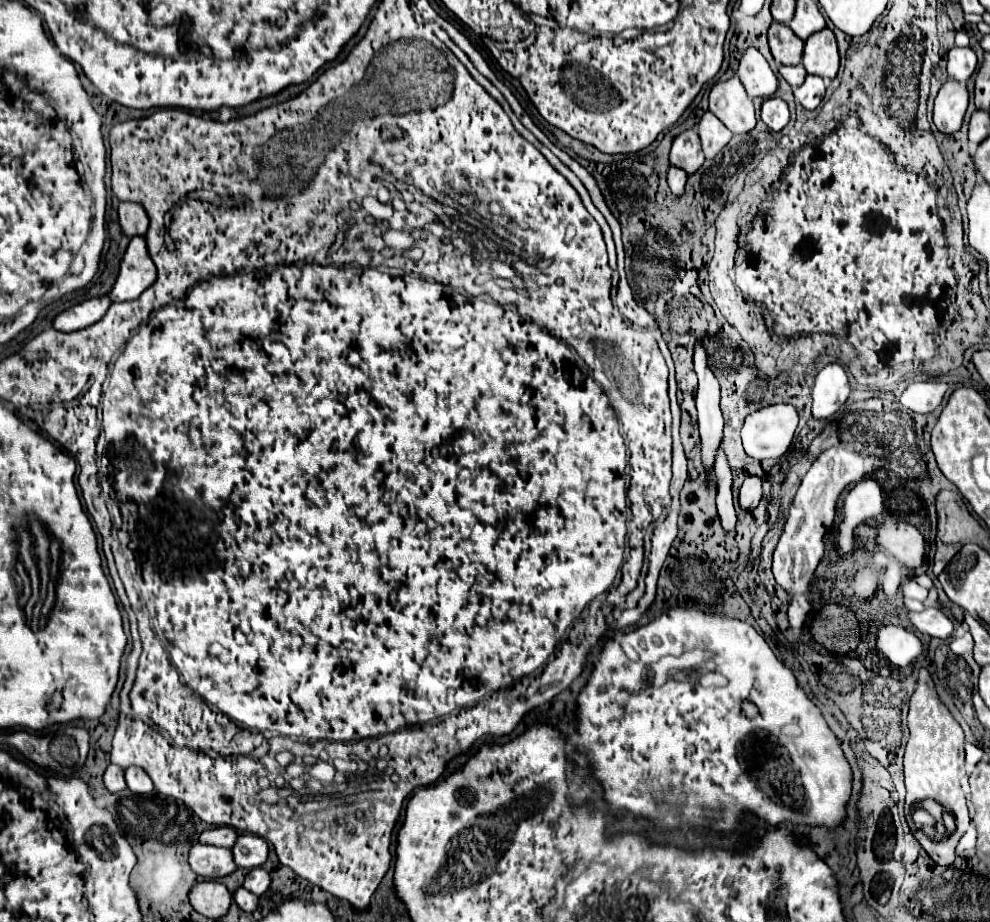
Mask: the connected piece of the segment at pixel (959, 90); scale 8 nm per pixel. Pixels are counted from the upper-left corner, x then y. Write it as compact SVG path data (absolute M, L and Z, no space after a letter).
M947 80L935 98L933 122L937 130L943 134L959 132L967 112L967 102L969 102L969 94L965 84L957 80Z

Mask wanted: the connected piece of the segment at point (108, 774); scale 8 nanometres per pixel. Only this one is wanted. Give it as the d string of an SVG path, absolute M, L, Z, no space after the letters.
M113 764L107 766L107 770L103 774L103 782L105 782L105 788L109 792L121 792L127 788L125 778L123 778L123 770L119 766L113 766Z

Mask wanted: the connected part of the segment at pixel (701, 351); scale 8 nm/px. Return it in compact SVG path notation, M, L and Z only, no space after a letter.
M703 340L695 346L695 372L699 376L697 390L697 424L701 438L701 462L709 474L713 474L715 454L723 438L723 416L719 408L719 382L707 366L707 352Z

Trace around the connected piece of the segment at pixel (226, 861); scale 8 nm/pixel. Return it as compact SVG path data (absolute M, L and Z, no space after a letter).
M195 844L189 850L189 866L203 878L223 878L237 868L229 848L203 846L203 844Z

